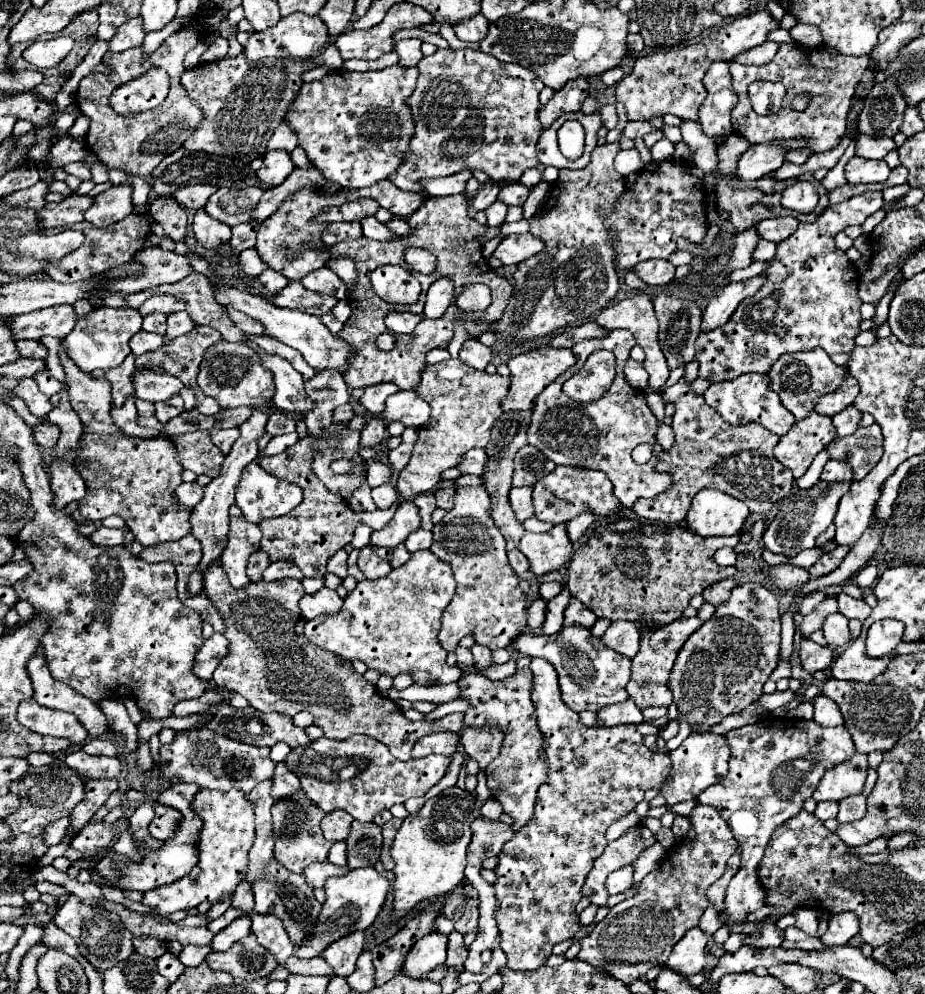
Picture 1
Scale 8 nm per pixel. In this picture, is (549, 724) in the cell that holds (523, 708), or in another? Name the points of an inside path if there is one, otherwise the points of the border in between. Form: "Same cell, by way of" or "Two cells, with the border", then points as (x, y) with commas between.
Two cells, with the border (529, 667), (533, 673), (532, 699), (535, 702), (537, 722), (545, 739), (542, 756), (545, 762), (548, 762), (548, 769)

